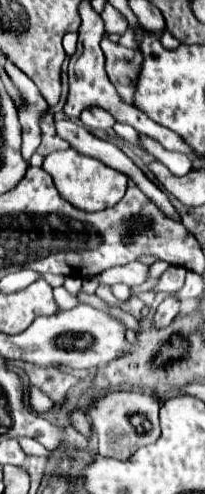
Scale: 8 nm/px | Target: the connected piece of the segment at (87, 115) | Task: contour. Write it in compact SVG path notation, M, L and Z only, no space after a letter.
M87 107L81 113L81 121L83 125L93 127L93 129L109 129L115 123L113 115L107 109L99 109L99 107Z

